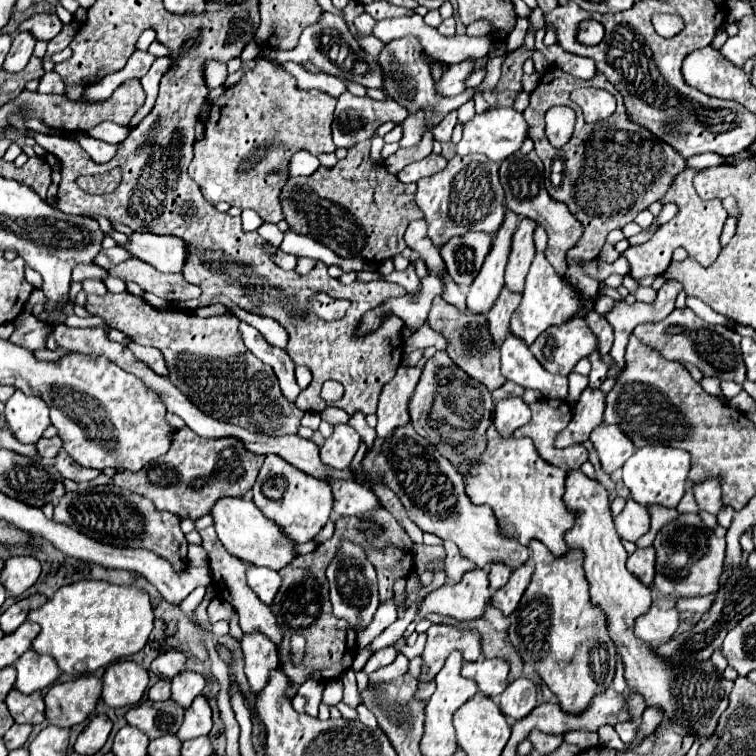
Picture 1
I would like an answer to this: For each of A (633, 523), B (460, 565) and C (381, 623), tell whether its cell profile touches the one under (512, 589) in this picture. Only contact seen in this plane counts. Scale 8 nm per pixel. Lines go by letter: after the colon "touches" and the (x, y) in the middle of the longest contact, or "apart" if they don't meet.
A: apart
B: apart
C: apart

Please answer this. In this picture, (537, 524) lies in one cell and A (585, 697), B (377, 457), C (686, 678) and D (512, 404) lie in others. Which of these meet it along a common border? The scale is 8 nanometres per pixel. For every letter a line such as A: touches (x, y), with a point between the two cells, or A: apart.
A: touches (547, 548)
B: touches (492, 511)
C: touches (569, 510)
D: touches (500, 434)

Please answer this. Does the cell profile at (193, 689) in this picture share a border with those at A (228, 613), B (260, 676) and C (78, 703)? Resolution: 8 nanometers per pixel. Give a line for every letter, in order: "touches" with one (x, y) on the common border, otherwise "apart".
A: apart
B: apart
C: apart

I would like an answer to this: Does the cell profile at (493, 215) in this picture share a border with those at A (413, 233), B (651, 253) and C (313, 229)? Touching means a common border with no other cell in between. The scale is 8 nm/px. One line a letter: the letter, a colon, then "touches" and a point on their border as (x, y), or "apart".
A: touches (428, 234)
B: apart
C: touches (416, 202)

